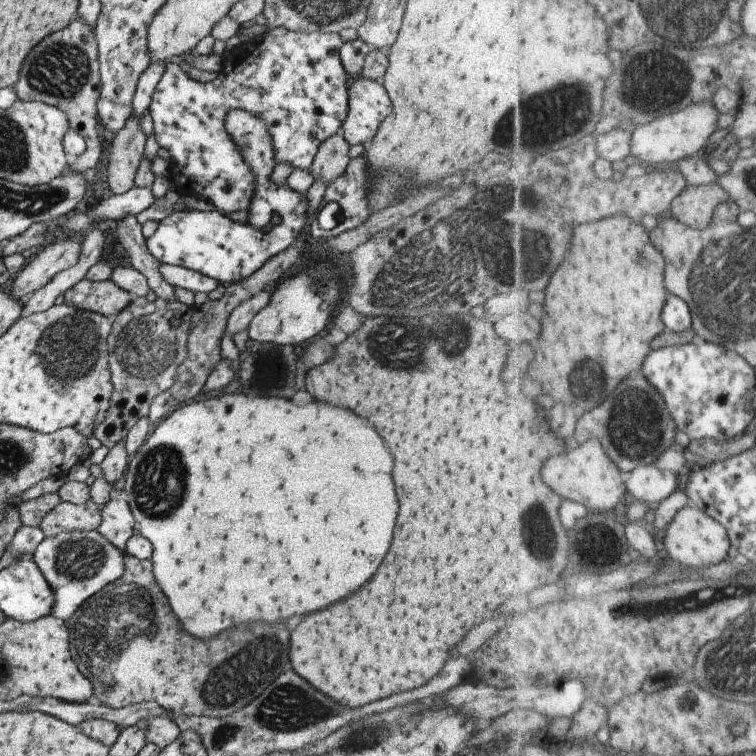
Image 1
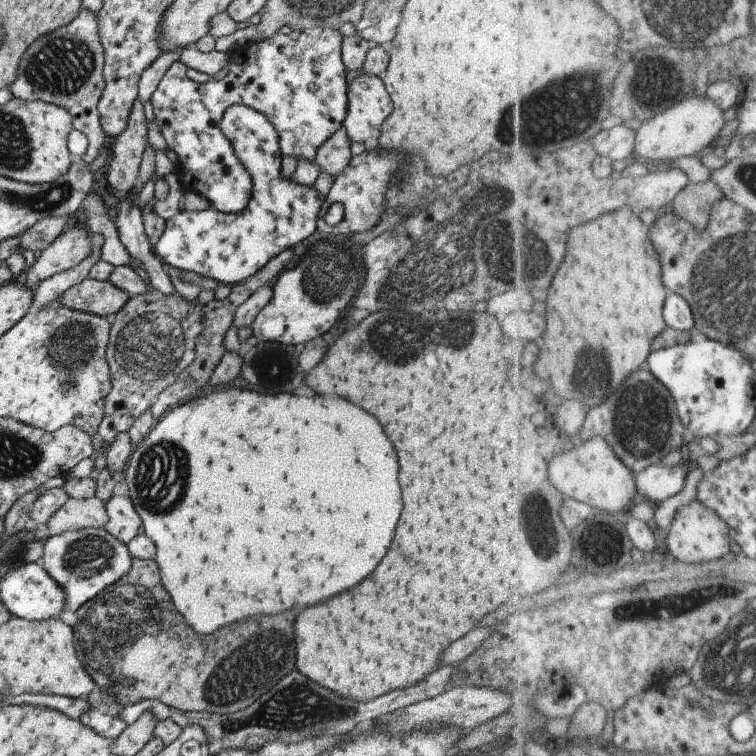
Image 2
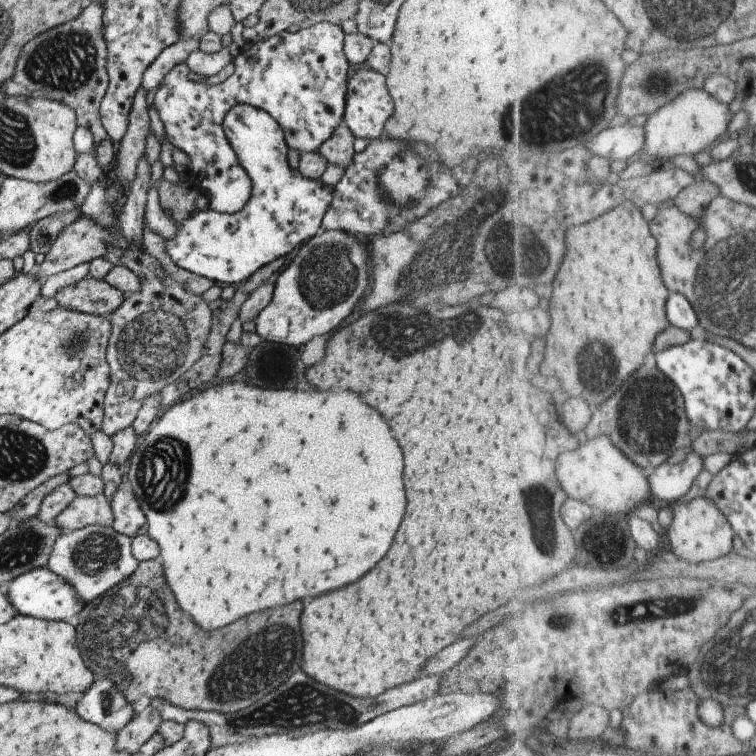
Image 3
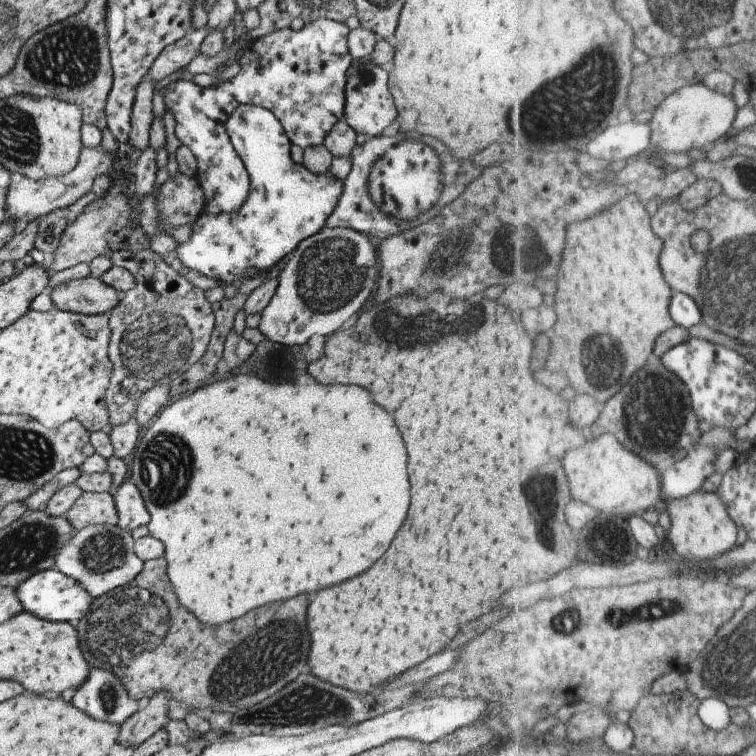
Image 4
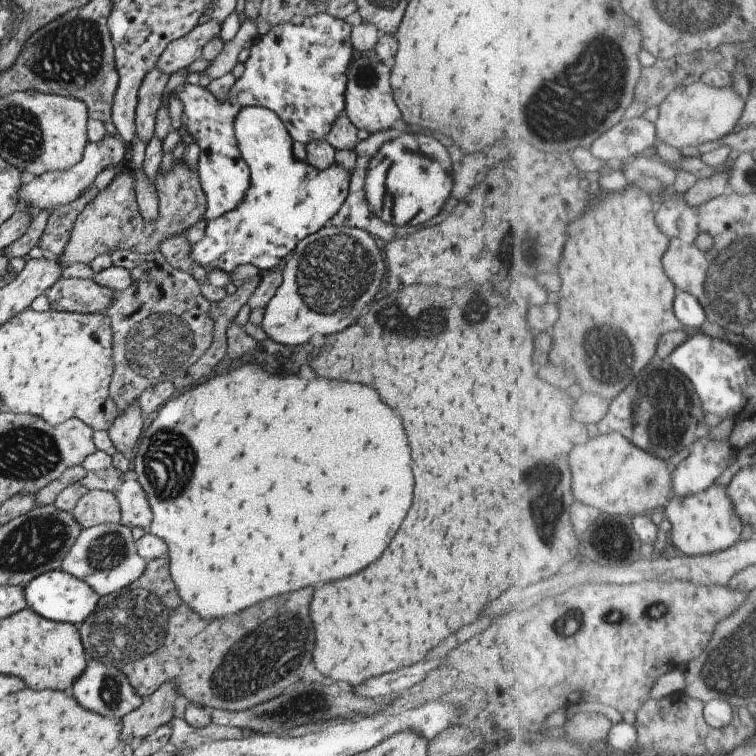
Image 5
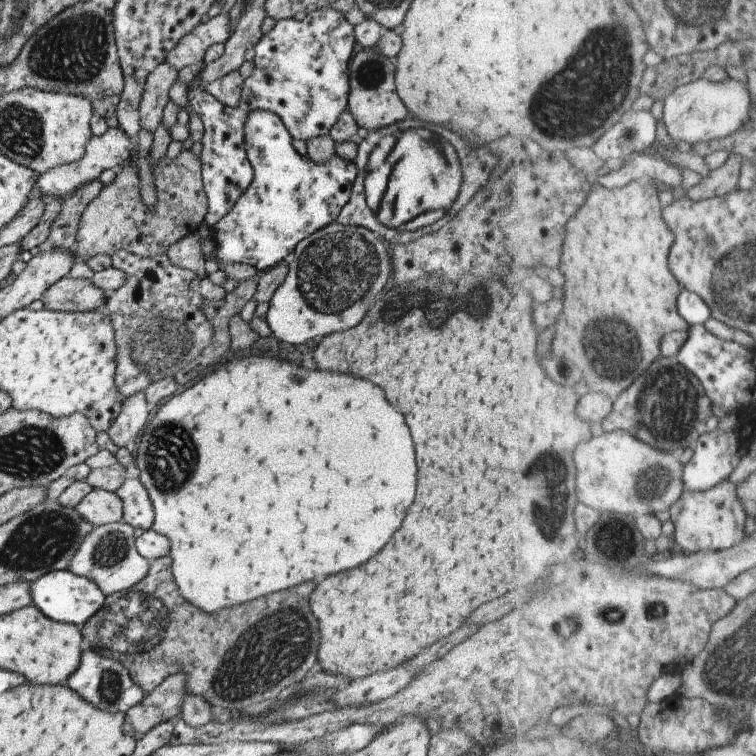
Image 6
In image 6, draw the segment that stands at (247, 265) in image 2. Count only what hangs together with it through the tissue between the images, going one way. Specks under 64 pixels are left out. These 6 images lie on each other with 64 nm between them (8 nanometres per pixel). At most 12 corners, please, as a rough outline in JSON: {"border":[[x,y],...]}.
{"border":[[273,113],[244,116],[253,176],[209,229],[213,262],[275,266],[335,221],[356,177]]}

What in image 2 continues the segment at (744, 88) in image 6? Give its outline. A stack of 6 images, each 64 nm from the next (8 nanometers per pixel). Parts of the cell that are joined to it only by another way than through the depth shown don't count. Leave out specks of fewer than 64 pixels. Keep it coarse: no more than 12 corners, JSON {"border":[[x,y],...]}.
{"border":[[693,95],[649,117],[635,158],[699,154],[723,130],[725,114]]}

